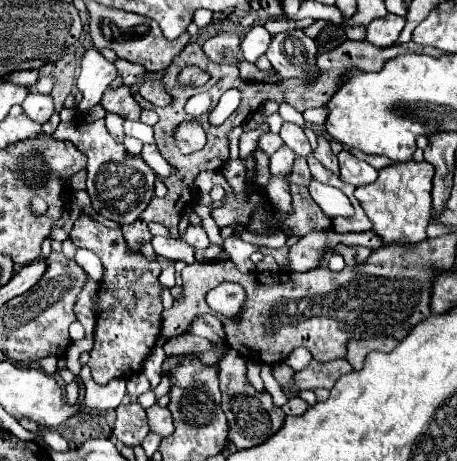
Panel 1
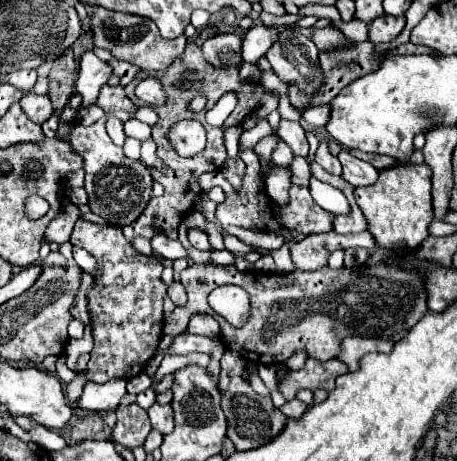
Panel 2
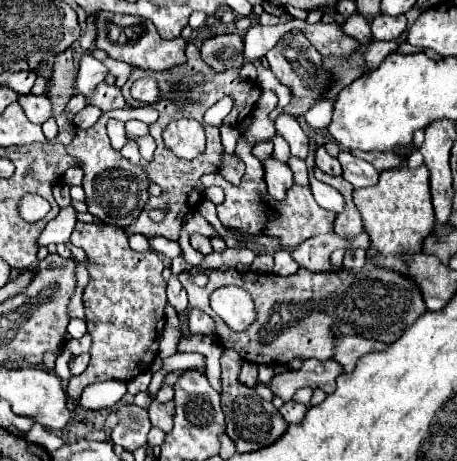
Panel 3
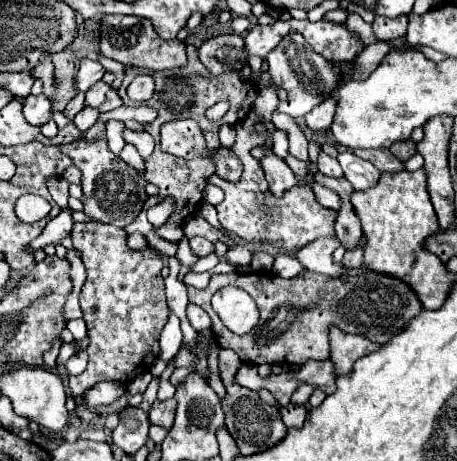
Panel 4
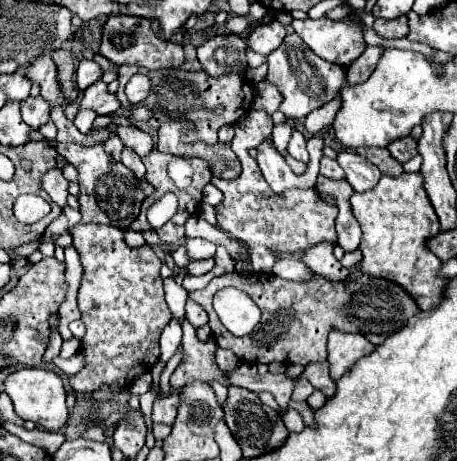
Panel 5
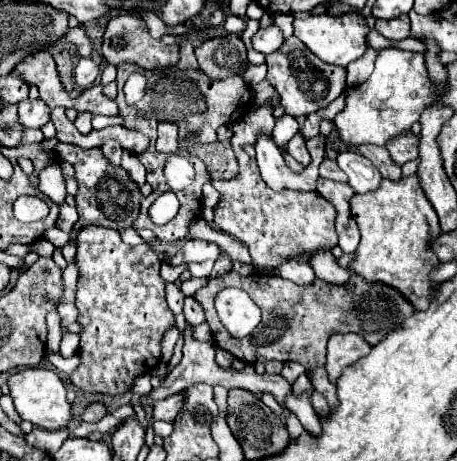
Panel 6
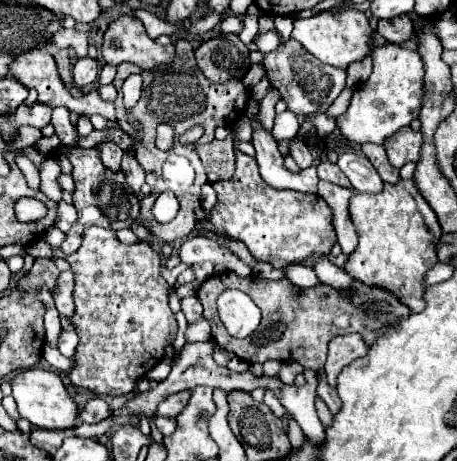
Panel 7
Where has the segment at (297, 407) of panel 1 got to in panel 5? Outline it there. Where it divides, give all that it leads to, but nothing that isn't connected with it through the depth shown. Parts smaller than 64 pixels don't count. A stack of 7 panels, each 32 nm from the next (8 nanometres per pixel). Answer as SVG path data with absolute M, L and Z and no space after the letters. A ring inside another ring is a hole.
M294 408L282 410L282 420L286 422L288 430L302 430L304 428L304 420L300 420L300 414L294 412Z

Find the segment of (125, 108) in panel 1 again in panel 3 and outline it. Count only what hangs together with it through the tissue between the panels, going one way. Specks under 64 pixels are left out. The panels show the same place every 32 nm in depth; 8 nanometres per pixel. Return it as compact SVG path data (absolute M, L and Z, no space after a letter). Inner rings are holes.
M100 84L98 92L90 98L90 104L98 106L102 112L114 110L114 108L128 108L130 104L126 102L126 98L122 96L122 90L118 86L108 86L108 84Z

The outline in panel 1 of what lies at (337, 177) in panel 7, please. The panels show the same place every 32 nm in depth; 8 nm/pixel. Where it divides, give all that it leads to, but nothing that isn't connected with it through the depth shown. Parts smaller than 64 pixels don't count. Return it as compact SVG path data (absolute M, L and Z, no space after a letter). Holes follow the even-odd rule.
M318 136L318 148L314 150L314 156L316 156L316 160L320 160L328 170L332 170L332 172L338 174L338 160L336 160L336 156L332 154L330 142L328 142L324 136Z

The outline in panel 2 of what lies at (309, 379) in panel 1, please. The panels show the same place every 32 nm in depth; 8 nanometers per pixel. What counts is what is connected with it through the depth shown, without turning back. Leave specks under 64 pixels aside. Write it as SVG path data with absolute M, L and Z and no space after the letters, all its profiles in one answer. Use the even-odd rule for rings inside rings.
M308 358L306 366L298 372L290 372L282 382L280 382L280 392L284 394L286 400L292 400L296 396L298 390L308 388L308 390L316 390L316 388L324 388L324 390L332 390L334 382L338 376L342 376L344 372L348 372L348 366L334 358L328 362L318 362L314 358Z

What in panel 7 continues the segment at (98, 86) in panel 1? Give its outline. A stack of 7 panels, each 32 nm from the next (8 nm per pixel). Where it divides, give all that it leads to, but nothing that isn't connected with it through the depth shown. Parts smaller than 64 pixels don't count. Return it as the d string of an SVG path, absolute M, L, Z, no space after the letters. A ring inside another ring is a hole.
M90 56L78 58L74 64L74 84L78 88L84 88L98 78L98 72L100 72L100 64L96 60L92 60Z

